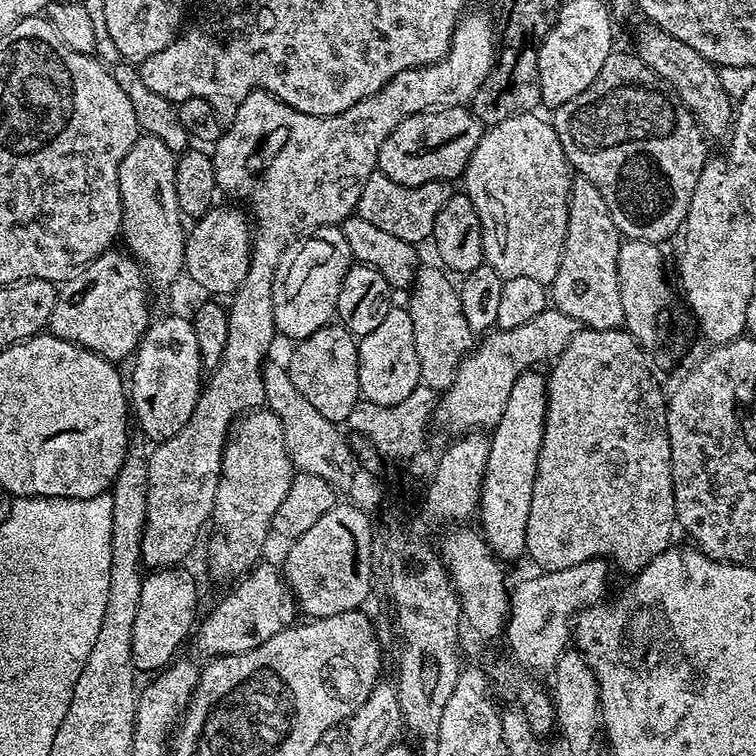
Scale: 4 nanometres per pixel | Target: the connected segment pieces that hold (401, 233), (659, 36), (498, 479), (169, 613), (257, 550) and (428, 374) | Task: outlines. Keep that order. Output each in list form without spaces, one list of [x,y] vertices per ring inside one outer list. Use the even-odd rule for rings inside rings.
[[[377,170],[370,178],[366,178],[366,186],[362,186],[362,198],[358,198],[356,212],[362,218],[366,218],[366,222],[386,230],[386,234],[394,234],[394,238],[402,238],[402,242],[420,246],[423,240],[431,241],[434,222],[438,218],[442,206],[446,206],[446,202],[450,202],[450,198],[454,194],[452,187],[453,185],[446,180],[431,180],[422,186],[402,186],[395,184],[393,180],[386,179],[384,173]]]
[[[656,25],[643,26],[636,38],[635,55],[648,68],[654,70],[671,89],[673,87],[678,92],[677,99],[691,110],[705,135],[723,137],[733,122],[734,102],[722,86],[719,67],[709,62],[692,46],[688,46],[686,42],[679,42],[678,38],[666,34]]]
[[[529,370],[521,374],[510,390],[506,410],[502,418],[490,432],[490,458],[486,458],[486,474],[480,487],[480,506],[478,509],[479,531],[488,549],[501,561],[516,560],[526,552],[526,518],[530,518],[530,494],[534,494],[534,478],[538,474],[538,454],[542,450],[542,438],[546,426],[546,406],[548,405],[548,381],[540,370]]]
[[[184,566],[149,571],[138,598],[138,614],[134,614],[132,666],[137,673],[156,674],[173,663],[178,656],[176,651],[183,646],[184,639],[193,635],[197,620],[196,580]]]
[[[253,410],[240,417],[236,421],[229,437],[228,444],[224,447],[224,457],[222,458],[222,470],[220,471],[220,481],[218,482],[218,494],[214,498],[214,506],[212,507],[211,527],[216,527],[216,536],[212,536],[208,540],[208,572],[216,580],[232,580],[228,582],[236,582],[248,575],[257,564],[261,563],[264,552],[264,543],[267,542],[268,536],[272,532],[272,516],[278,510],[278,506],[282,506],[282,502],[286,498],[286,494],[292,485],[294,469],[292,467],[292,459],[286,450],[286,434],[282,434],[282,422],[278,422],[278,418],[273,412],[267,410]]]
[[[421,267],[417,271],[412,297],[406,301],[410,322],[414,322],[414,350],[418,350],[420,383],[426,389],[433,388],[436,394],[443,393],[454,382],[458,366],[474,347],[474,334],[466,326],[462,315],[462,302],[453,277],[443,267]]]

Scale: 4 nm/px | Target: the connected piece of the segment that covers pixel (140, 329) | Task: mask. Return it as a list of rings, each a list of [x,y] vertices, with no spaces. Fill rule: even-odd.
[[[109,250],[90,261],[85,268],[75,272],[57,287],[54,310],[48,319],[47,331],[66,342],[74,342],[102,358],[121,362],[135,353],[140,339],[150,323],[148,316],[148,288],[143,268],[127,251]]]

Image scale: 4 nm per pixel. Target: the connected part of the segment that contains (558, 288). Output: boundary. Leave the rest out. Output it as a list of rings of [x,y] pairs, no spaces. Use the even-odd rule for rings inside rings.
[[[577,175],[568,195],[568,221],[562,262],[550,285],[551,303],[562,314],[570,314],[577,325],[598,330],[623,325],[622,294],[618,282],[618,250],[621,243],[622,237],[618,226],[614,226],[614,218],[610,218],[606,198],[602,198],[594,182]]]

